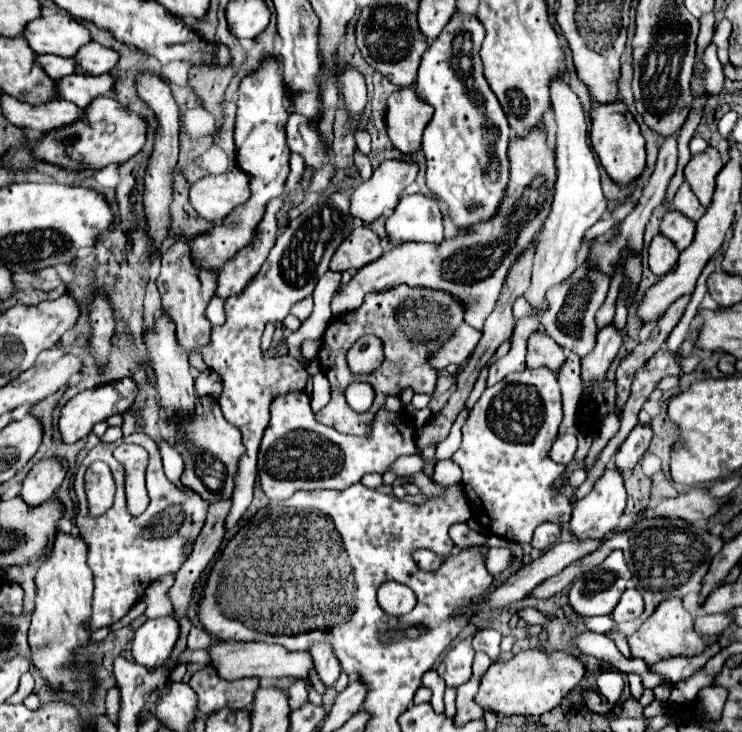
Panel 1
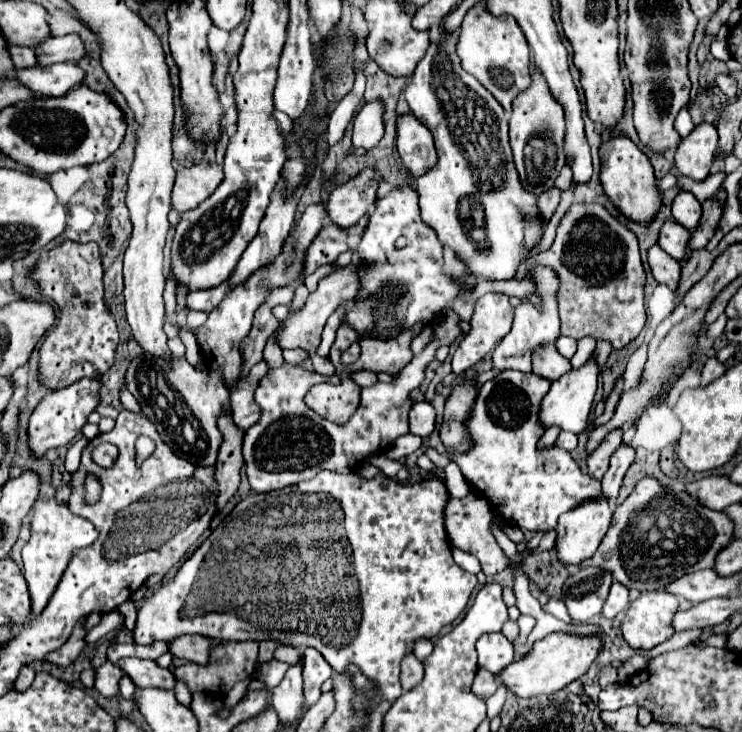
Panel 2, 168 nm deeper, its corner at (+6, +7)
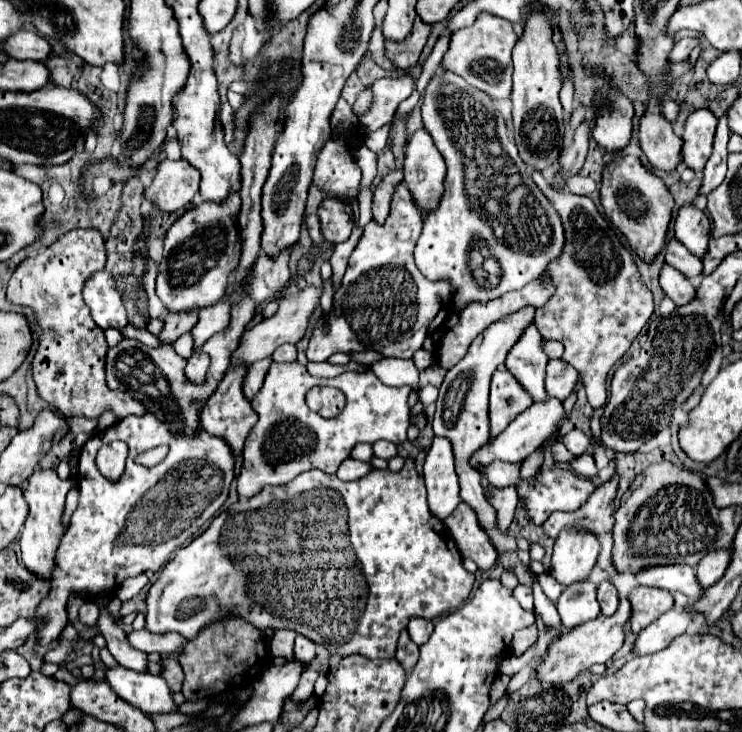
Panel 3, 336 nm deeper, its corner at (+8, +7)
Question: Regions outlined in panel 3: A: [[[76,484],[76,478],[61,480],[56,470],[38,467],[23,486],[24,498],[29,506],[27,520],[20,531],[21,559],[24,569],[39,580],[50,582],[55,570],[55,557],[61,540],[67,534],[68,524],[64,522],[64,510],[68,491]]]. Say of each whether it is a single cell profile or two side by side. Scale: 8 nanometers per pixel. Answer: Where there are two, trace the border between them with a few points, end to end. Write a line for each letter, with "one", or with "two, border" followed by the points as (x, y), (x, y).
A: one

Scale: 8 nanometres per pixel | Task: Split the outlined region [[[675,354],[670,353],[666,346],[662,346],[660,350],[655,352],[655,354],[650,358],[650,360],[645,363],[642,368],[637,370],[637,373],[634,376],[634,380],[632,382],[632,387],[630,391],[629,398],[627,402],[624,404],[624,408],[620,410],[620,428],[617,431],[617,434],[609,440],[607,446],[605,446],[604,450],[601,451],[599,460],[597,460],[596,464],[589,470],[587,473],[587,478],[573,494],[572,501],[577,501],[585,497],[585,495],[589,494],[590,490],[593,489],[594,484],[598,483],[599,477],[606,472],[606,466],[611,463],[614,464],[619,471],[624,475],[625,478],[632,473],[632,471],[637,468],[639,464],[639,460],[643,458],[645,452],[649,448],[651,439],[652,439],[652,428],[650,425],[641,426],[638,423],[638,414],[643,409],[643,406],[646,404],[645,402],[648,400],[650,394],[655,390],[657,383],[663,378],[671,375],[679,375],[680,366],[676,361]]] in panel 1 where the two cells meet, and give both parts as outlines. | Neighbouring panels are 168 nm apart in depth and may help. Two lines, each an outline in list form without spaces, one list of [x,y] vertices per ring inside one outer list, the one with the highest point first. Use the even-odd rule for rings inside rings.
[[[662,346],[662,348],[655,352],[652,358],[650,358],[650,360],[648,360],[647,363],[645,363],[642,366],[642,368],[639,368],[639,370],[637,370],[637,373],[635,374],[634,380],[632,382],[629,398],[627,399],[627,402],[624,404],[624,408],[620,410],[619,431],[617,431],[617,434],[615,434],[615,436],[613,436],[613,438],[609,440],[609,443],[607,443],[607,446],[605,446],[604,450],[601,451],[599,460],[597,460],[596,464],[594,464],[594,466],[591,467],[589,473],[586,474],[586,480],[575,490],[572,499],[573,502],[580,500],[583,497],[585,497],[585,495],[589,494],[590,490],[593,489],[594,484],[598,483],[599,477],[601,477],[601,475],[606,472],[606,466],[610,465],[613,462],[614,453],[617,453],[619,445],[621,445],[623,441],[626,440],[631,430],[633,430],[633,428],[637,426],[637,416],[643,409],[643,406],[646,404],[645,402],[648,400],[650,394],[653,392],[653,390],[655,390],[657,383],[659,383],[660,380],[663,380],[663,378],[666,378],[667,376],[680,374],[680,366],[678,365],[676,357],[674,356],[675,354],[670,353],[666,349],[666,346]]]
[[[637,423],[637,426],[631,430],[626,440],[619,445],[617,453],[614,453],[612,463],[621,471],[625,478],[637,468],[639,460],[643,458],[649,448],[651,439],[651,426],[641,426],[641,424]]]

